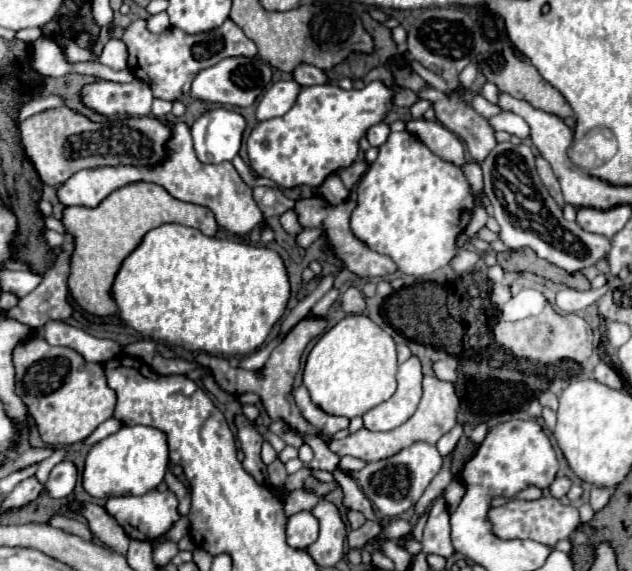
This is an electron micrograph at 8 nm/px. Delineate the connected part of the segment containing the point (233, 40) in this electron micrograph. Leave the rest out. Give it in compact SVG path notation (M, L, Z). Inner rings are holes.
M136 20L124 30L122 40L128 46L128 66L130 72L150 84L156 98L180 100L190 92L190 84L202 68L210 68L228 56L256 56L256 44L246 38L246 34L232 22L226 20L220 28L202 34L186 34L180 28L166 28L162 34L152 34L146 30L144 20Z

